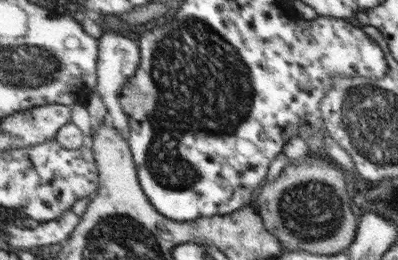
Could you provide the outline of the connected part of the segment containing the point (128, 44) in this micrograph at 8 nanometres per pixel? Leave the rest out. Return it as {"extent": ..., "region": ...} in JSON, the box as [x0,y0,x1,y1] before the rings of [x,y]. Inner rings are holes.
{"extent":[95,31,141,137],"region":[[[106,31],[100,37],[100,58],[98,63],[98,84],[95,92],[99,92],[104,97],[104,102],[110,109],[109,121],[122,131],[125,137],[129,137],[130,125],[127,114],[123,111],[120,97],[126,81],[136,72],[141,61],[140,45],[137,45],[131,37],[117,31]]]}

